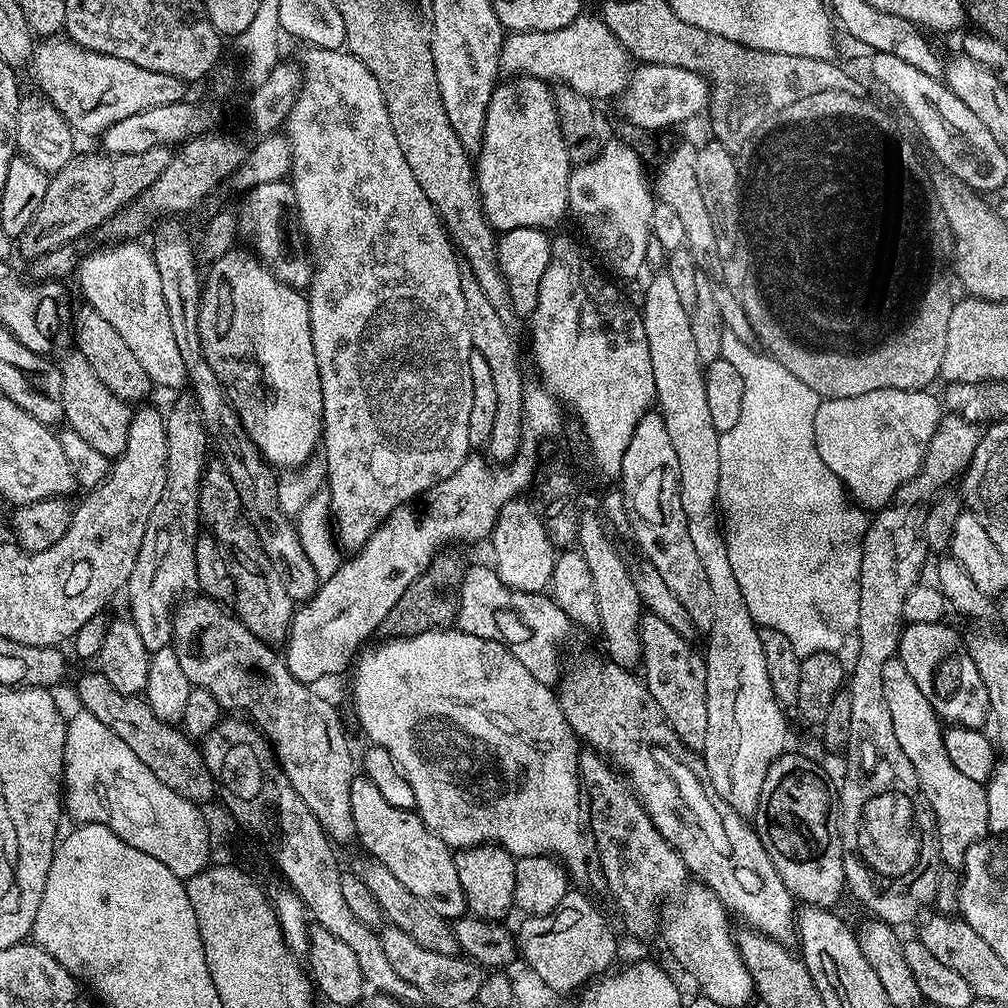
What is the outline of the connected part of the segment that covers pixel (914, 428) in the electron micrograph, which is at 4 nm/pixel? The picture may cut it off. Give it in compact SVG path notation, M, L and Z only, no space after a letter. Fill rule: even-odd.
M887 388L854 398L821 399L814 418L816 449L822 462L844 483L849 497L861 508L885 508L896 497L896 491L919 474L924 451L942 419L941 401L930 393Z

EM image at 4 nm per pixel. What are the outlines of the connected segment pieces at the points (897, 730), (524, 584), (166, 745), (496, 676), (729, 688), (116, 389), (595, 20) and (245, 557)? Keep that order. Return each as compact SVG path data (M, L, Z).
M890 659L886 666L882 666L882 686L886 690L886 706L894 722L894 738L898 738L902 754L910 758L910 766L914 766L920 788L932 807L940 859L949 868L963 869L966 850L985 839L990 832L987 787L974 782L974 778L965 778L954 767L954 762L950 762L942 735L942 721L930 706L926 694L918 690L914 678L906 674L906 666L902 666L900 659Z
M524 498L511 500L502 506L492 529L491 544L496 573L506 587L519 592L544 592L551 585L558 549L546 534L541 513L537 509L535 512Z
M99 670L86 673L80 681L75 681L74 687L83 711L98 718L98 722L102 722L102 726L114 730L114 734L118 734L118 738L122 738L122 742L126 742L126 746L130 746L130 750L134 750L134 754L138 754L138 762L144 763L152 771L154 778L158 778L158 782L162 782L162 786L170 786L170 790L174 790L174 794L186 798L197 806L204 806L207 800L217 799L218 785L212 776L212 771L206 766L203 751L197 745L195 748L192 745L195 744L193 737L177 727L175 723L156 717L154 710L150 710L147 700L140 696L118 694L118 690L114 690L114 686L110 686L110 682Z
M441 630L417 636L388 638L380 643L384 644L373 643L355 657L354 667L351 669L352 704L356 707L356 720L360 723L361 730L372 739L369 741L375 747L386 750L400 767L406 782L410 782L410 790L414 790L415 811L419 812L424 825L453 850L495 844L498 848L505 848L514 858L551 856L564 865L573 881L582 879L588 872L590 844L582 823L582 793L578 770L580 752L576 736L562 714L557 693L549 685L538 682L538 678L534 678L534 674L530 674L530 670L526 670L526 666L522 666L522 662L518 662L518 658L514 658L508 648L503 648L493 640L478 638L474 634L459 630Z
M661 270L652 277L644 292L642 315L646 342L650 346L650 366L654 366L655 403L666 422L674 454L678 454L680 497L686 514L686 530L690 534L690 542L694 542L698 562L702 562L702 570L706 570L714 606L714 626L710 626L706 634L708 705L702 759L712 789L721 801L731 806L739 816L752 818L760 805L762 782L766 782L770 766L789 747L788 724L784 721L785 709L774 698L774 690L770 690L760 628L750 610L746 610L746 598L742 598L738 578L734 578L734 566L730 566L728 543L724 540L722 516L718 511L720 433L714 426L714 418L710 418L710 405L706 402L705 369L694 347L692 318L686 306L682 306L670 274Z
M81 306L77 312L75 309L74 344L86 358L86 362L90 362L94 374L98 374L98 379L102 381L102 386L106 386L110 394L114 394L125 404L139 405L147 401L144 399L154 392L152 380L146 374L146 370L142 370L142 362L138 362L137 356L130 351L130 346L126 346L118 330L114 330L114 326L110 326L110 322L106 322L106 318L98 314L98 310L87 306Z
M581 14L570 26L549 32L514 32L504 37L500 67L516 76L536 76L545 82L561 82L593 102L619 97L630 75L628 51L614 38L599 15Z
M223 459L207 461L204 474L200 478L198 516L203 527L205 524L208 527L205 529L215 537L226 557L235 588L235 615L263 643L283 645L292 624L294 602L284 588L284 581L273 557L260 547L258 534L244 512L242 498L238 498L238 486L234 486Z

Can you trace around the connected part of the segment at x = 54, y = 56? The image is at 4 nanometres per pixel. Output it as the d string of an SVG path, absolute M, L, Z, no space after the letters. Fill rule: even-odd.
M67 38L41 39L35 45L30 68L36 71L39 91L59 108L73 133L81 137L99 137L114 122L130 118L130 114L142 114L142 110L154 110L154 106L179 104L185 99L185 81L176 76L134 66L126 58L86 50Z

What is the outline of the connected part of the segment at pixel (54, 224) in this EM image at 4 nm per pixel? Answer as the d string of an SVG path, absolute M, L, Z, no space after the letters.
M169 145L154 146L142 154L113 156L97 150L73 155L62 170L49 177L42 206L35 211L23 234L17 237L19 255L21 252L29 260L35 260L99 225L105 225L125 204L135 200L161 176L162 171L170 166L173 155Z

